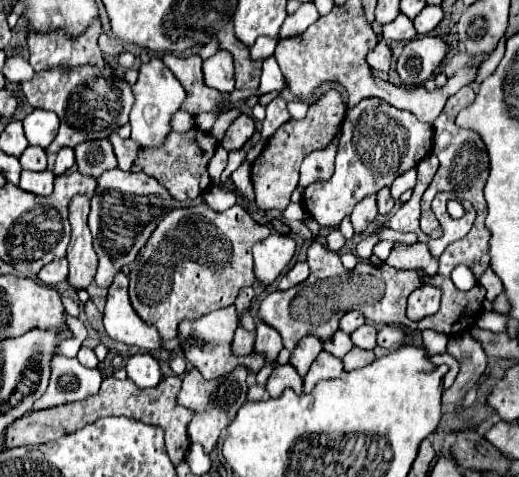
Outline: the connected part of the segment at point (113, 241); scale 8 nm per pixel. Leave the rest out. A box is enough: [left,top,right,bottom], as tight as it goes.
[89,168,177,288]

